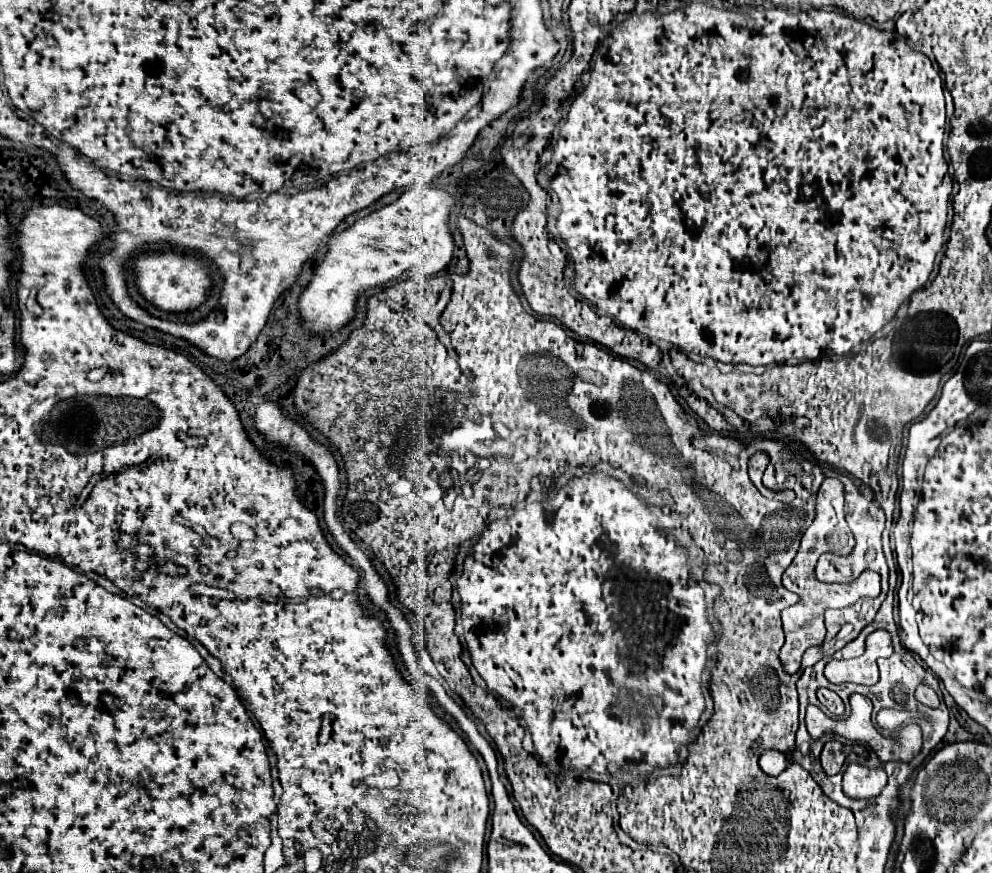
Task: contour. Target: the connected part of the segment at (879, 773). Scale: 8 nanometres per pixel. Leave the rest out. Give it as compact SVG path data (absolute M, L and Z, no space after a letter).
M853 761L843 773L843 791L849 797L873 797L881 793L885 781L885 769L881 765L869 769L867 765Z

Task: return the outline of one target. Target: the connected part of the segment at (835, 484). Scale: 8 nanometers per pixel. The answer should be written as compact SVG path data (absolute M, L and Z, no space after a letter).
M825 479L817 493L817 513L815 521L801 537L801 547L793 559L793 565L787 567L783 573L783 587L799 593L801 603L784 609L781 612L783 631L785 631L785 645L779 651L779 661L785 673L795 673L801 665L801 655L807 647L821 645L825 639L825 623L823 611L827 607L849 607L864 597L877 597L881 592L880 576L870 570L864 571L855 581L841 585L841 583L819 583L815 581L815 561L819 555L831 552L837 555L848 555L855 546L853 533L847 529L843 517L843 485L837 479Z

